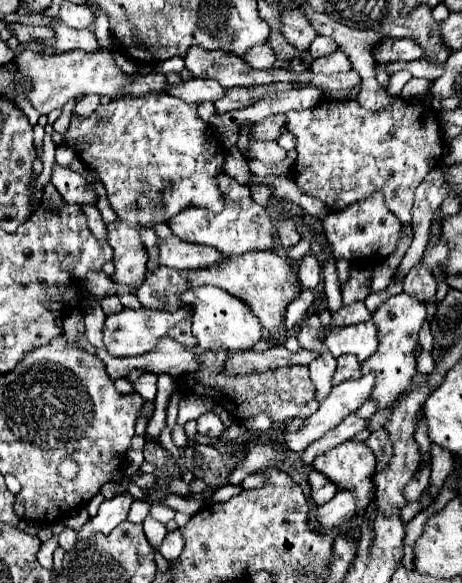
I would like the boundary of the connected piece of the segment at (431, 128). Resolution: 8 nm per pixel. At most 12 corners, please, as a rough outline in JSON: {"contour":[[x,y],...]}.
{"contour":[[325,100],[285,112],[293,178],[329,210],[381,190],[413,224],[443,160],[435,114]]}

